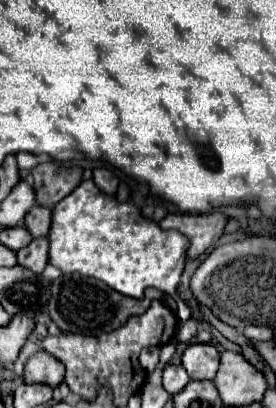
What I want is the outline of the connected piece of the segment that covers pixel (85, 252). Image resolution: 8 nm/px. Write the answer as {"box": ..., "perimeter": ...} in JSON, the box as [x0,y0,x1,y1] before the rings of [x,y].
{"box":[48,180,190,300],"perimeter":[[[92,180],[80,182],[70,196],[56,204],[48,238],[50,264],[62,272],[94,276],[116,292],[138,300],[150,286],[170,296],[176,294],[190,246],[178,230],[162,230],[158,222],[144,218],[136,204],[118,202],[116,196],[100,192]]]}

